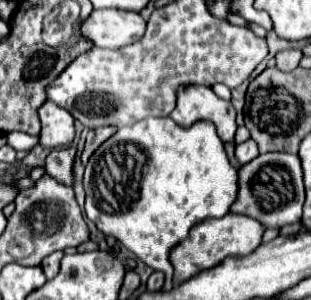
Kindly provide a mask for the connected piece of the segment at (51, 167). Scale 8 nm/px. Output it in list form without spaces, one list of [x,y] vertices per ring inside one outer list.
[[[72,146],[54,148],[46,156],[46,170],[48,170],[48,174],[52,178],[56,178],[58,182],[62,182],[62,184],[74,186],[74,174],[72,174],[74,156],[76,156],[76,150]]]

